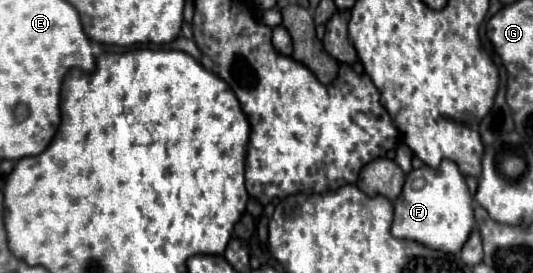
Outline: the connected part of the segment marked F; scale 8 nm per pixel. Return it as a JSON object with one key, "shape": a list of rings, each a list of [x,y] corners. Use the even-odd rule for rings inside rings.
{"shape":[[[442,160],[438,168],[422,166],[406,176],[402,194],[394,206],[392,234],[402,240],[422,242],[434,250],[446,250],[456,254],[462,250],[466,238],[474,228],[474,208],[472,194],[458,166],[452,160]]]}

